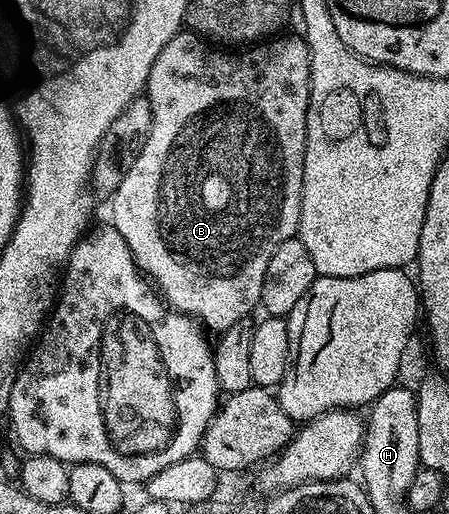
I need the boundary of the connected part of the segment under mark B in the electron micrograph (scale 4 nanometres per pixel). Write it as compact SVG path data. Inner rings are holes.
M182 29L158 55L158 61L150 71L146 96L152 106L152 124L144 144L135 152L136 160L126 167L121 183L110 195L112 200L111 226L122 233L122 241L130 245L130 253L137 267L154 284L161 299L182 315L199 321L205 328L223 333L240 320L247 320L252 310L257 310L262 281L266 277L266 265L274 257L274 249L282 241L293 238L300 229L300 198L304 188L304 154L306 153L306 125L308 124L308 98L312 92L312 62L308 43L299 34L285 39L273 38L244 49L241 55L227 55L215 51L211 42L205 41L196 31Z

